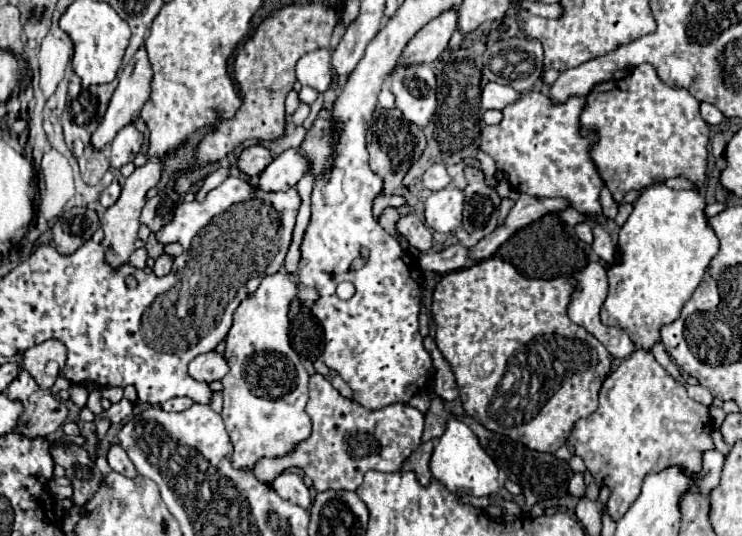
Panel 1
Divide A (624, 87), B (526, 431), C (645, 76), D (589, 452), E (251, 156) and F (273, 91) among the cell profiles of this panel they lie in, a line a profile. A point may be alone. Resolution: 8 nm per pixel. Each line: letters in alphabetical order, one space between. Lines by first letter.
A C
B
D
E
F

